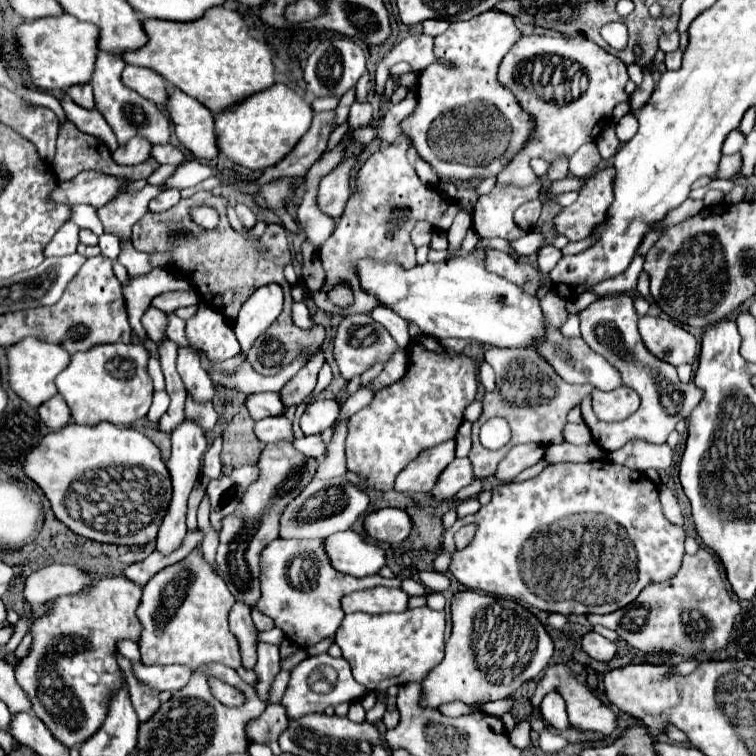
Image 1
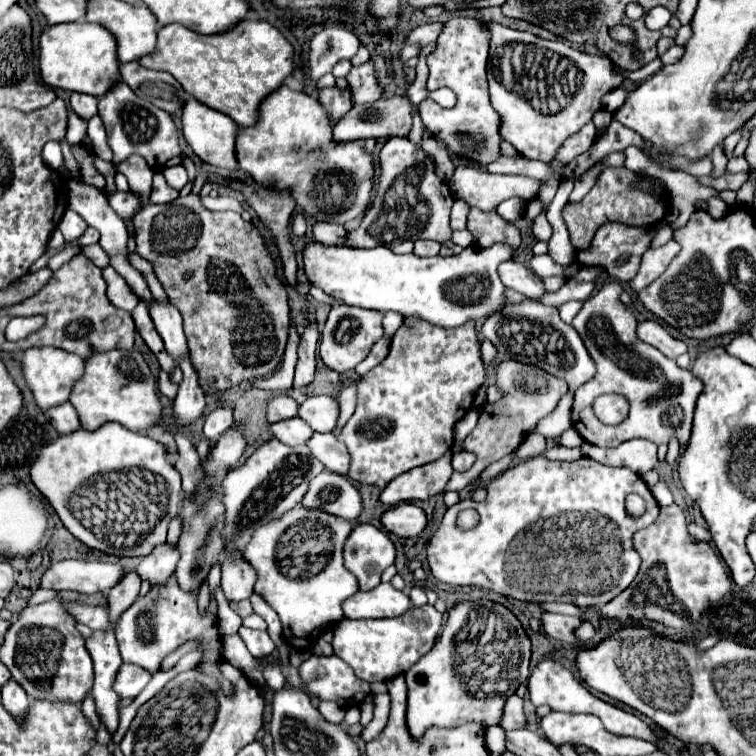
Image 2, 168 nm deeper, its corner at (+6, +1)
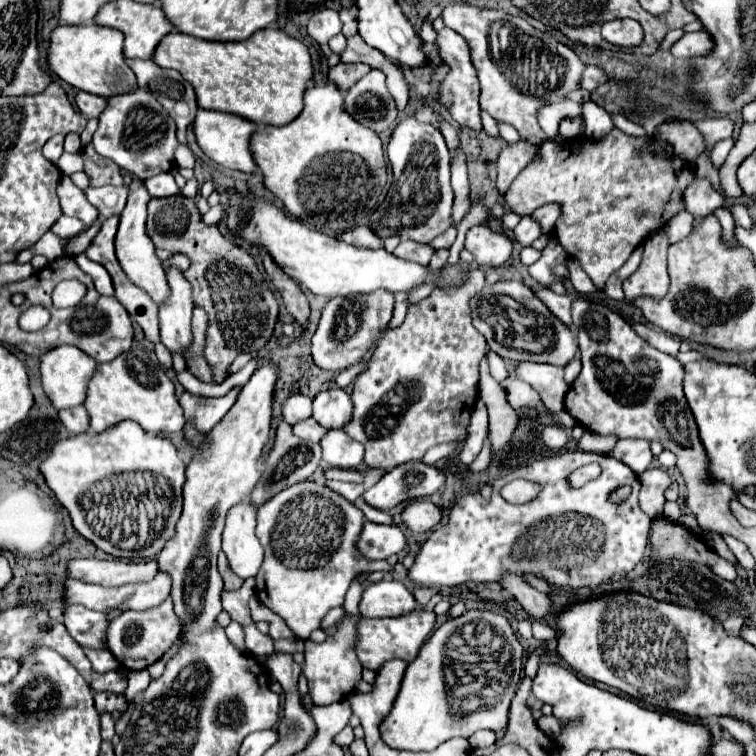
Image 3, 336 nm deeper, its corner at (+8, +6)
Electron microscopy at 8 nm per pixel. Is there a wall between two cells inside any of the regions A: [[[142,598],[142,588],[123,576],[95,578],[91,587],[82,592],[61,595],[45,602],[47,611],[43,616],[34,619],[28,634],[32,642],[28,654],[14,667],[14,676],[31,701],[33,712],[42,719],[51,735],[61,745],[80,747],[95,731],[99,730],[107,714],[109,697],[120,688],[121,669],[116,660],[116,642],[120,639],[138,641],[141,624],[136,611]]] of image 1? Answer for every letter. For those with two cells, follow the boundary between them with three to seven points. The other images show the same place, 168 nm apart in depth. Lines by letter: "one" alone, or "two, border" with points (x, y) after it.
A: one

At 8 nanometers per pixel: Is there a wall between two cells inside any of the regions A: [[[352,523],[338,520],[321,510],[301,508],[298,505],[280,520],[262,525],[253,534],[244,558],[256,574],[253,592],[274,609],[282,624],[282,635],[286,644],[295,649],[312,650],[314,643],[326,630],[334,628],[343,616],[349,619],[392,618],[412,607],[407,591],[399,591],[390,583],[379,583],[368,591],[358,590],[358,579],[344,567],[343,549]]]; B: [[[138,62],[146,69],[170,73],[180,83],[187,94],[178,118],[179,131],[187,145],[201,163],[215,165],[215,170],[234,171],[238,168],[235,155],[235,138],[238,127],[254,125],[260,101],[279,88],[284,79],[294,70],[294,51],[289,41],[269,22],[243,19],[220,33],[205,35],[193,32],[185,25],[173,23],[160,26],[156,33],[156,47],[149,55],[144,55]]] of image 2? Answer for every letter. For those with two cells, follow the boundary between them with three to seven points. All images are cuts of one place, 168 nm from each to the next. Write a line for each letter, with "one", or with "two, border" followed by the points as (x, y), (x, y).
A: two, border (358, 590), (341, 604), (344, 615)
B: two, border (187, 96), (192, 95), (204, 104), (226, 114), (238, 126)

